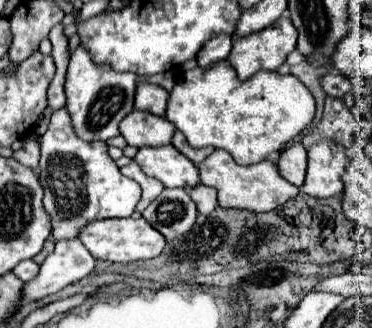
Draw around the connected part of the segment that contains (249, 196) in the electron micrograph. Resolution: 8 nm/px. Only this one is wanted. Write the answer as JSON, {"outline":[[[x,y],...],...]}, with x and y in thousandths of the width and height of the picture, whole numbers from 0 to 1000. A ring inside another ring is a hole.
{"outline":[[[573,457],[540,500],[535,500],[540,561],[583,573],[589,591],[589,628],[599,634],[653,634],[680,646],[723,646],[750,628],[761,628],[772,610],[793,604],[804,573],[777,561],[745,530],[745,506],[723,488],[675,500],[675,506],[642,506],[605,457]]]}

